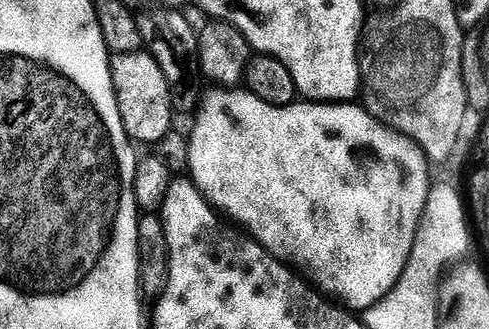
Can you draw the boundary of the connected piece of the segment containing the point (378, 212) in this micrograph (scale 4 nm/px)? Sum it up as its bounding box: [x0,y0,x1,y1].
[189,88,433,312]

